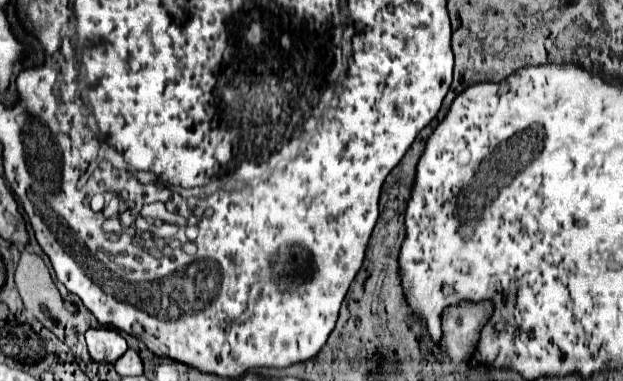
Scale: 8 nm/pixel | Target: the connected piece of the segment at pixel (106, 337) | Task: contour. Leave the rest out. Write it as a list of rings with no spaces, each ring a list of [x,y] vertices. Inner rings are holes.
[[[88,328],[86,344],[96,362],[116,362],[128,350],[126,340],[114,328]]]

